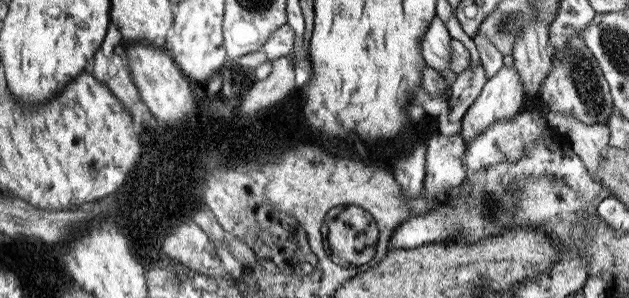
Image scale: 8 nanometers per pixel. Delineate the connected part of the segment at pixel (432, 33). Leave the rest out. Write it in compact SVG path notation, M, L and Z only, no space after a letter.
M438 16L431 21L431 25L421 39L421 54L426 64L440 74L451 66L451 40L447 24Z

